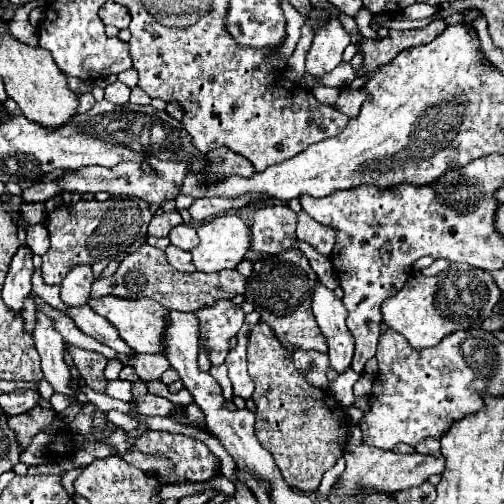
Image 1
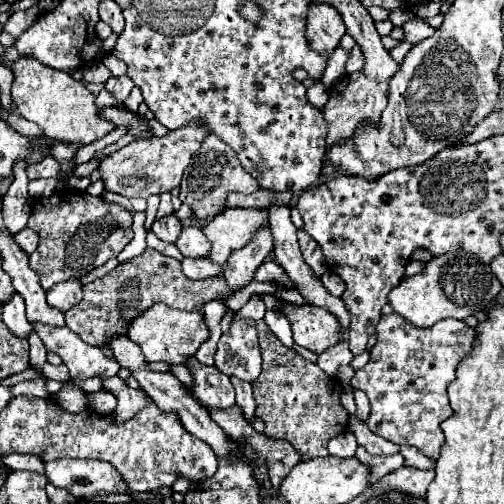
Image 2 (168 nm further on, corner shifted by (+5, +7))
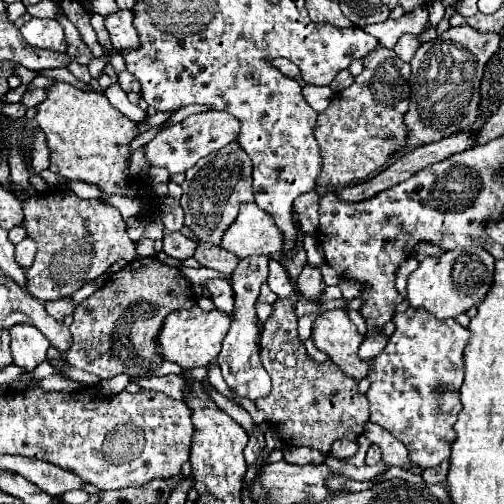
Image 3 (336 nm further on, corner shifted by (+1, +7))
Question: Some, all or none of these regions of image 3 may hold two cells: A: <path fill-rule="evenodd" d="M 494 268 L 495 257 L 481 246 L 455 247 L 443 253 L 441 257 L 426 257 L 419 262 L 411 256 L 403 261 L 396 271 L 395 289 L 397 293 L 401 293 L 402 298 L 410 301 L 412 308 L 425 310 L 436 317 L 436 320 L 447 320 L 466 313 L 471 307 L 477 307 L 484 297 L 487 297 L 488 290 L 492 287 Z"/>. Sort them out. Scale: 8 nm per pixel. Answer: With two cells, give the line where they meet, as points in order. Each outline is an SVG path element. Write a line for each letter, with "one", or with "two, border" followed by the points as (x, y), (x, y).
A: two, border (419, 262), (407, 277), (407, 297)

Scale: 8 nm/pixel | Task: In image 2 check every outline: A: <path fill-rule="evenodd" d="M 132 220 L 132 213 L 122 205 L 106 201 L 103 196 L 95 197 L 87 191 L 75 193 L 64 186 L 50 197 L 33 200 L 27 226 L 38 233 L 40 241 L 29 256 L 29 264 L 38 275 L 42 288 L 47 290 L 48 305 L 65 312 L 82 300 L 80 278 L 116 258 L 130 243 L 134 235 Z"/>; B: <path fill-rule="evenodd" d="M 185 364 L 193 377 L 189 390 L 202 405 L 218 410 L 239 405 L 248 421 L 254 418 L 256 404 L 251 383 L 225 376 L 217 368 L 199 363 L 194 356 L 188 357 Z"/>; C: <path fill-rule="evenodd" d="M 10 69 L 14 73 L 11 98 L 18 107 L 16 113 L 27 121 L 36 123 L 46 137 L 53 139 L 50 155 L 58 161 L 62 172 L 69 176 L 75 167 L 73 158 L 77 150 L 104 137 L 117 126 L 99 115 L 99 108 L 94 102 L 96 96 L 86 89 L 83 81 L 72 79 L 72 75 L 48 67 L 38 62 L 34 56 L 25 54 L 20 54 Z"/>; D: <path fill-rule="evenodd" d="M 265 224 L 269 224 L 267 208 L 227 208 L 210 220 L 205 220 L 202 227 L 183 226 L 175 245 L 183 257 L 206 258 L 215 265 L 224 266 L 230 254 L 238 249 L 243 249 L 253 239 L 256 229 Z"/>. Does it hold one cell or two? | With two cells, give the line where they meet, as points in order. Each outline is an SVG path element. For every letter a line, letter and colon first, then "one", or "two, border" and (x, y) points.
A: two, border (79, 279), (62, 280), (53, 284), (47, 290)
B: two, border (229, 376), (228, 378), (234, 390), (235, 403)
C: one
D: two, border (201, 227), (201, 232), (210, 243), (206, 257)

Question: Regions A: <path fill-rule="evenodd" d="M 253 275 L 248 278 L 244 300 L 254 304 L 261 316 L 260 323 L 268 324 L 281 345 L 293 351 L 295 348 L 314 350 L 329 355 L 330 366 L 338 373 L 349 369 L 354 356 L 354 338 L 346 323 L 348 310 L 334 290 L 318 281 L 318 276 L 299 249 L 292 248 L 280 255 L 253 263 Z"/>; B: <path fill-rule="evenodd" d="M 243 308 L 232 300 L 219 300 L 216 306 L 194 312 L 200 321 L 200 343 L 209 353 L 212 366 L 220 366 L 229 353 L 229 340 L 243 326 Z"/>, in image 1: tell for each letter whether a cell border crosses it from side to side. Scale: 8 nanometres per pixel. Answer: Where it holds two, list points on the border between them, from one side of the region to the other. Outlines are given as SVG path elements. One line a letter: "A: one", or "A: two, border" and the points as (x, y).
A: two, border (318, 281), (314, 285), (309, 302), (316, 323), (324, 335), (327, 352)
B: one

